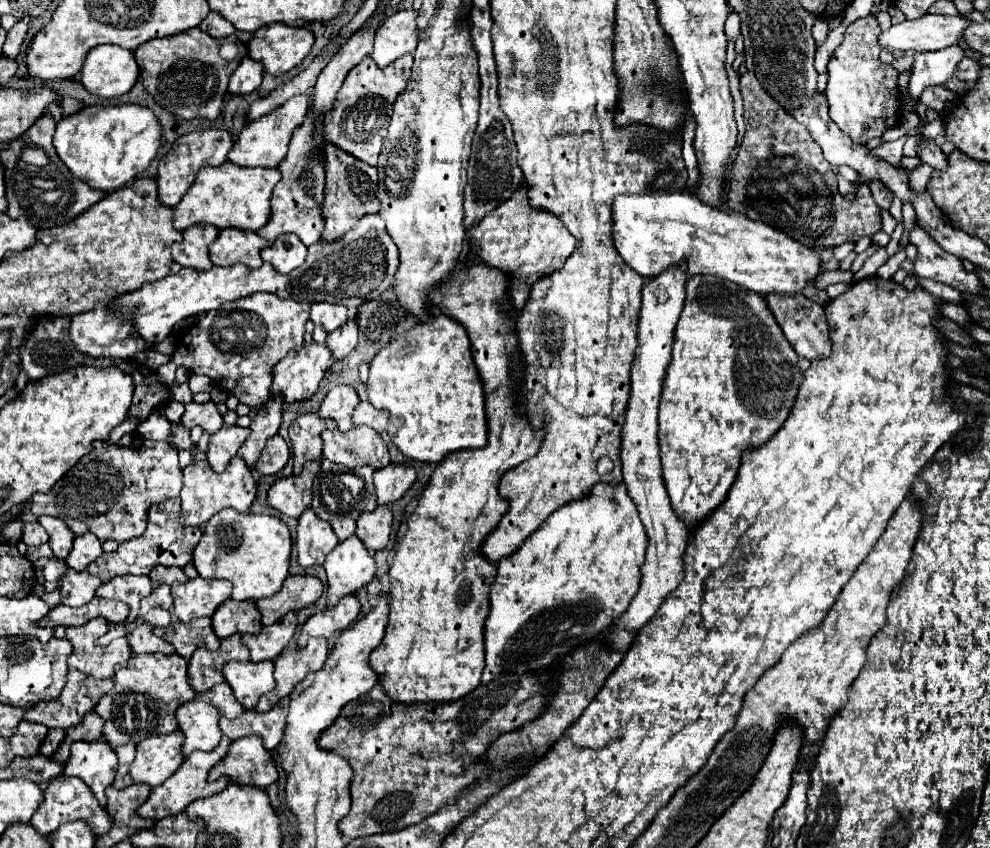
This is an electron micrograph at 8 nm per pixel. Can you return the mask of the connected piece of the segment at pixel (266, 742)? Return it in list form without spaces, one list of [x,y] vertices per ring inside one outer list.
[[[279,702],[269,712],[243,710],[237,718],[221,718],[221,732],[233,740],[259,734],[263,738],[263,746],[269,750],[277,748],[283,738],[283,726],[287,718],[285,702]]]

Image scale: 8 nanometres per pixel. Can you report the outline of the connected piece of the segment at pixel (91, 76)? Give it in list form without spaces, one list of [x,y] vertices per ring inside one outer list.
[[[97,46],[85,58],[81,82],[87,92],[99,98],[127,94],[139,78],[139,66],[133,52],[119,46]]]

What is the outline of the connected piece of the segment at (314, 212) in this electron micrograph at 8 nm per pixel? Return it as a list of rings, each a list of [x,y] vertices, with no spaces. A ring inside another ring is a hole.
[[[309,110],[305,122],[299,126],[299,130],[295,130],[295,134],[291,138],[287,158],[279,164],[283,178],[279,180],[279,184],[275,186],[273,196],[271,196],[271,204],[273,204],[271,222],[267,222],[267,226],[263,226],[263,230],[259,230],[259,236],[269,242],[275,242],[281,234],[297,234],[305,246],[317,244],[321,240],[321,234],[325,228],[323,214],[321,214],[325,170],[323,170],[321,148],[315,150],[311,146],[311,118],[315,118],[315,114],[311,114],[311,110]]]

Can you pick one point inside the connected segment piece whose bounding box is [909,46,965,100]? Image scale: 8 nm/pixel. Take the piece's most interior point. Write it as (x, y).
(931, 68)

